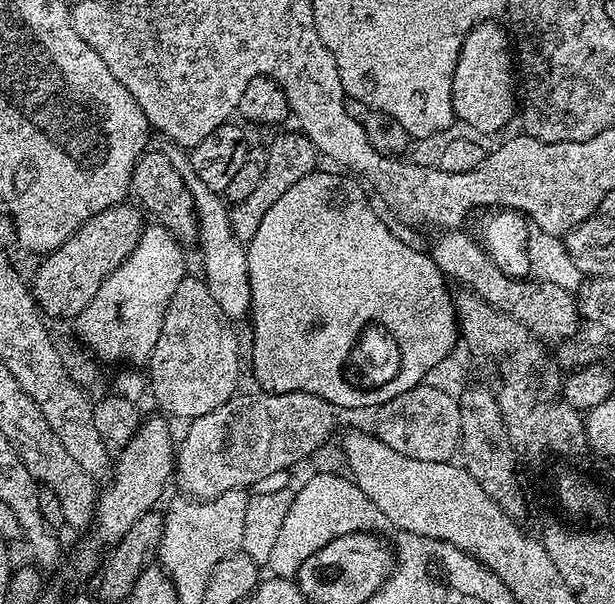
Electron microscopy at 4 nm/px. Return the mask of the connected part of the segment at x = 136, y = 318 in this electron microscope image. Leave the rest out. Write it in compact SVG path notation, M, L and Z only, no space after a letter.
M155 223L145 224L142 235L130 255L98 287L98 295L90 299L90 307L74 319L75 336L101 362L121 361L124 367L144 367L152 358L154 343L162 335L162 319L178 283L186 275L184 253L179 241Z

